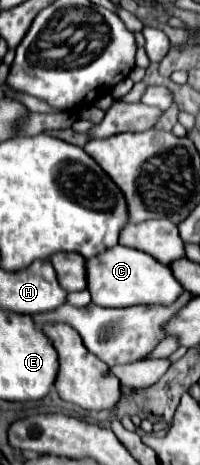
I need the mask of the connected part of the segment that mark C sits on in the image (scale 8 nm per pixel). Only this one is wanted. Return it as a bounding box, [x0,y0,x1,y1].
[86,246,184,308]

